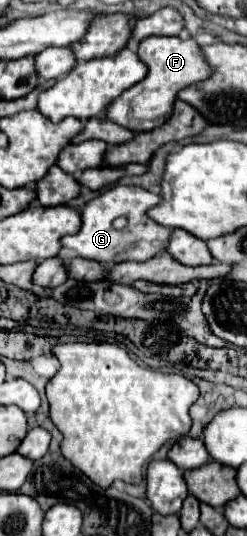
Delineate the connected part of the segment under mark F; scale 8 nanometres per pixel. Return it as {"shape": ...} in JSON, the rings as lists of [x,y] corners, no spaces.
{"shape":[[[148,36],[138,46],[138,58],[146,64],[148,74],[144,80],[122,92],[108,108],[106,118],[114,124],[128,128],[132,132],[142,132],[150,128],[158,128],[166,116],[170,116],[170,104],[174,104],[178,90],[196,84],[210,76],[210,66],[202,60],[200,46],[194,40],[180,40],[178,36]]]}

